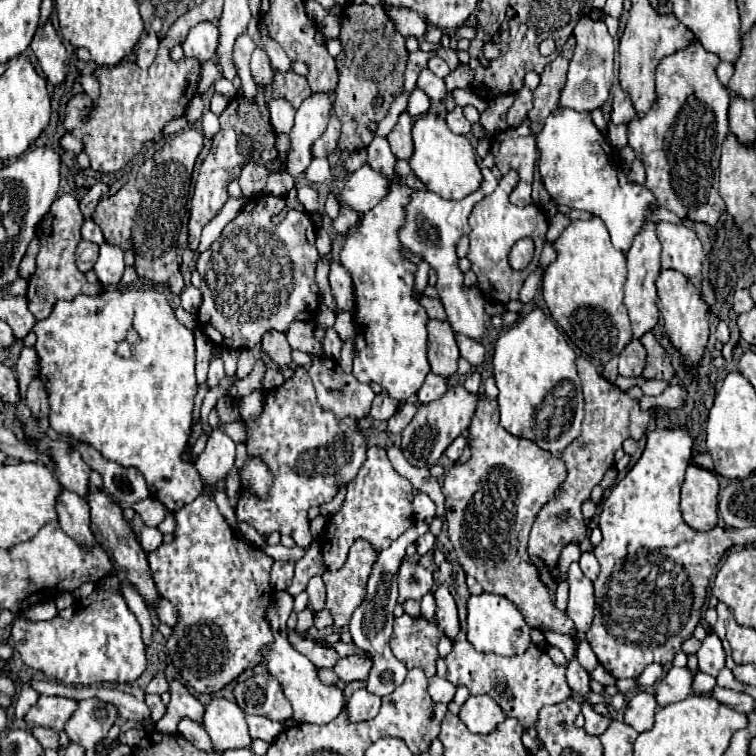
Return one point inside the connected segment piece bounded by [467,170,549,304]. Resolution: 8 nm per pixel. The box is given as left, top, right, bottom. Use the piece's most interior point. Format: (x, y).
(496, 224)

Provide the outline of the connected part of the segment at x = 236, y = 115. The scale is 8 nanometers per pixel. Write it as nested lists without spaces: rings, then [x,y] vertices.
[[[257,86],[257,96],[255,98],[247,98],[235,96],[229,106],[225,108],[225,112],[219,116],[221,120],[221,130],[217,136],[213,136],[213,144],[211,150],[207,154],[207,158],[203,160],[201,168],[199,168],[199,176],[195,182],[195,194],[191,200],[191,218],[189,218],[189,246],[193,250],[197,250],[199,246],[199,238],[201,238],[201,230],[203,226],[221,210],[221,206],[227,200],[227,184],[231,180],[235,180],[241,172],[241,168],[249,162],[255,164],[263,164],[269,166],[271,160],[277,158],[277,150],[275,150],[275,130],[271,126],[269,120],[269,110],[267,110],[267,102],[265,102],[265,90],[261,86]]]

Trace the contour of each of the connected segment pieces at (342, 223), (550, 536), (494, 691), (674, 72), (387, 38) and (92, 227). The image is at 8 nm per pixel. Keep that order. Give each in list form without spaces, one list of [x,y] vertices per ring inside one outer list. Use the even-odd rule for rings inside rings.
[[[341,208],[339,218],[333,222],[333,230],[339,236],[345,236],[353,226],[357,226],[357,222],[359,222],[359,214],[357,212],[349,212],[349,208]]]
[[[577,358],[577,372],[581,378],[585,399],[583,430],[581,430],[581,436],[563,450],[561,458],[567,466],[567,478],[563,480],[557,494],[547,504],[541,506],[541,510],[533,522],[533,528],[529,534],[529,544],[527,544],[527,554],[541,558],[547,564],[555,582],[561,580],[559,568],[557,568],[561,550],[571,542],[581,542],[587,538],[587,526],[585,526],[585,520],[581,514],[581,504],[589,500],[591,490],[603,480],[605,472],[613,466],[613,456],[621,448],[623,440],[625,438],[641,440],[649,422],[653,420],[653,412],[667,410],[663,406],[653,406],[651,410],[641,410],[639,400],[629,398],[627,392],[621,391],[615,384],[595,372],[595,366],[585,358]]]
[[[465,638],[453,642],[453,650],[445,658],[449,668],[449,682],[455,686],[465,686],[473,696],[487,694],[491,696],[505,712],[505,716],[517,718],[525,730],[535,728],[537,714],[547,704],[557,704],[569,698],[569,686],[565,680],[565,666],[555,664],[549,654],[531,644],[523,656],[497,656],[477,652],[473,644]]]
[[[697,42],[665,56],[655,70],[657,100],[647,116],[627,124],[629,146],[647,172],[643,186],[655,196],[653,206],[707,226],[715,226],[725,212],[725,202],[717,188],[717,168],[721,146],[729,136],[727,110],[731,94],[715,74],[719,62],[719,56],[705,52]]]
[[[349,4],[343,8],[341,14],[341,36],[339,36],[343,50],[335,58],[339,70],[339,86],[335,90],[335,116],[341,122],[341,138],[339,150],[355,152],[359,148],[367,148],[375,136],[377,124],[389,112],[391,102],[403,92],[403,72],[407,64],[407,50],[405,50],[405,36],[401,36],[385,14],[381,6],[367,6],[367,4]],[[383,94],[385,104],[383,108],[371,108],[371,100]]]
[[[91,218],[84,220],[81,228],[81,236],[84,240],[96,243],[98,245],[105,242],[101,229],[97,226],[97,224],[95,224],[95,222],[93,222]]]

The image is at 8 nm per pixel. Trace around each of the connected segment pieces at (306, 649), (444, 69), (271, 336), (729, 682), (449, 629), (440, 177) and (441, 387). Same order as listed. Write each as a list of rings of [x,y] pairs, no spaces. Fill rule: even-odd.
[[[289,632],[287,638],[289,638],[291,646],[295,650],[299,650],[301,654],[305,654],[317,668],[333,668],[333,664],[339,658],[339,654],[333,648],[325,648],[311,638],[301,638],[297,632]]]
[[[431,58],[429,60],[429,70],[433,72],[433,74],[437,74],[439,78],[445,78],[447,74],[449,74],[449,66],[447,66],[447,62],[443,60],[443,58]]]
[[[269,330],[263,336],[263,350],[265,354],[277,364],[277,366],[287,366],[291,362],[291,346],[287,342],[287,336],[277,330]]]
[[[723,668],[723,670],[719,672],[719,676],[717,676],[717,684],[719,684],[721,688],[733,688],[733,690],[749,690],[749,686],[743,686],[741,682],[737,682],[737,680],[733,678],[733,674],[729,672],[729,668]]]
[[[439,586],[435,590],[435,600],[437,600],[437,626],[445,632],[445,636],[449,640],[455,640],[457,632],[459,632],[459,618],[457,618],[457,604],[451,596],[451,592],[445,586]]]
[[[433,112],[419,116],[413,124],[413,142],[415,152],[409,160],[409,166],[427,190],[439,194],[445,200],[461,200],[481,186],[483,176],[475,162],[475,148],[465,136],[453,134],[441,116]]]
[[[429,372],[427,378],[425,378],[425,382],[423,382],[423,386],[419,388],[417,396],[419,396],[419,402],[427,404],[431,400],[441,398],[445,392],[447,392],[447,380],[443,376],[439,376],[439,374]]]

